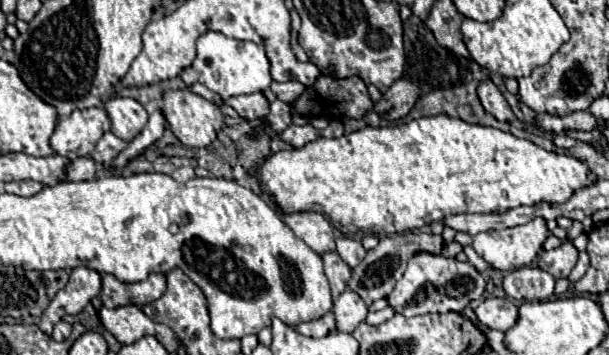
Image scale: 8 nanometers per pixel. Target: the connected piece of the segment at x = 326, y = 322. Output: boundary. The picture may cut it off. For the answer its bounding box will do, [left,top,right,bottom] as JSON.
[296,313,336,337]

